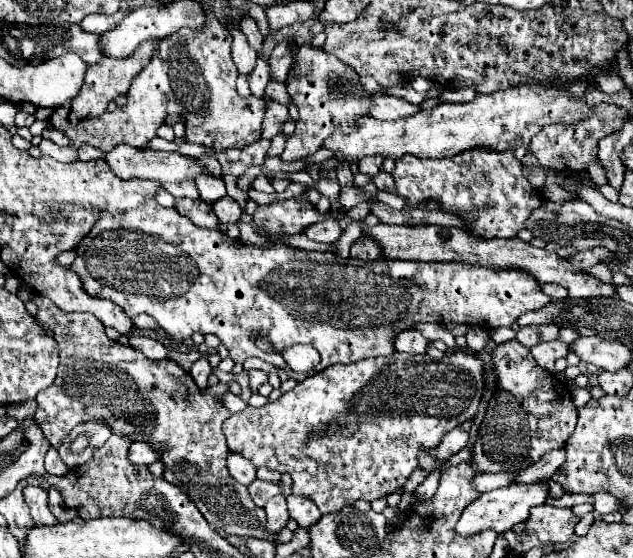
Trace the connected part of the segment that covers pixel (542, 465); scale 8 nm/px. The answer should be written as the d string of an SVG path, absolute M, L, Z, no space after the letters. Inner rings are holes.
M550 450L548 454L544 454L536 464L528 466L526 470L520 470L514 476L514 482L522 482L522 484L534 484L534 482L546 482L552 478L552 474L556 472L556 468L564 462L564 450Z

